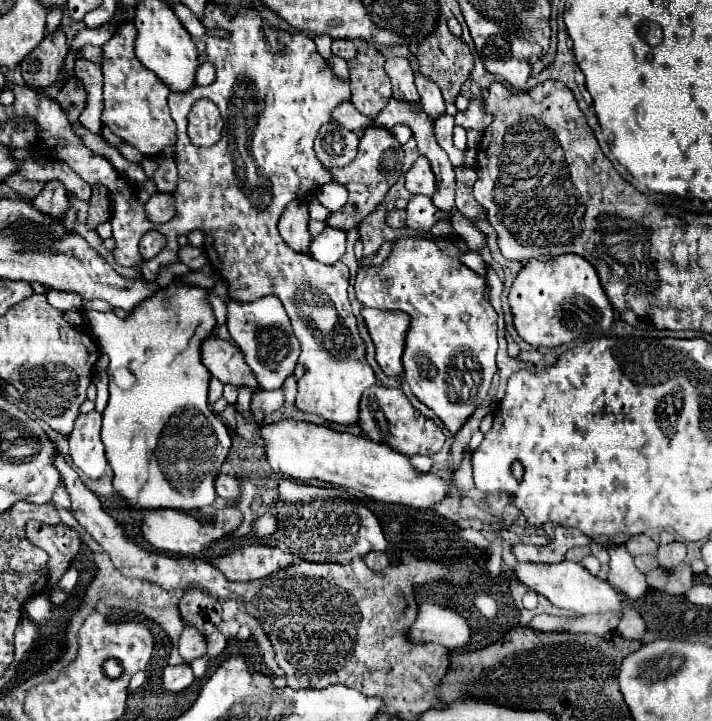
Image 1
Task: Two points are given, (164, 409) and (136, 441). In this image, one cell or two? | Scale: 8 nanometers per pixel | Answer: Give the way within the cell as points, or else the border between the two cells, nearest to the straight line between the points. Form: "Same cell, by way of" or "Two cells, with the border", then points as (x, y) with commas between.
Same cell, by way of (153, 430)

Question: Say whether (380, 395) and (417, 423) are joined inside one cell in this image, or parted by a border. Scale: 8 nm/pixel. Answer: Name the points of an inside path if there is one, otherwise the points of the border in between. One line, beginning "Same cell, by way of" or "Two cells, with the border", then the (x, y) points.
Same cell, by way of (405, 407)

